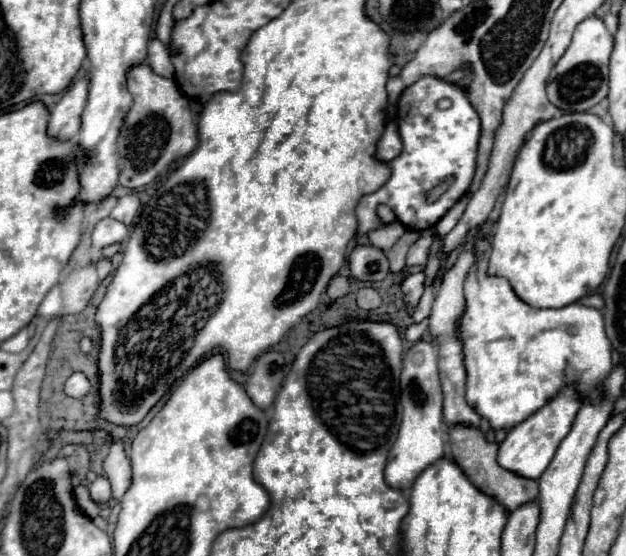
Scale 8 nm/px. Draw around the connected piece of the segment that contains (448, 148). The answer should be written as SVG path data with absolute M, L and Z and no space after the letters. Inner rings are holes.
M421 76L415 84L401 92L397 102L397 124L403 150L389 162L391 178L379 188L379 192L365 194L357 204L357 234L361 236L381 226L381 220L377 216L379 204L387 204L389 208L393 208L397 220L403 222L405 228L429 230L461 196L465 196L473 180L481 122L467 98L467 92L461 86L435 76ZM443 98L451 100L451 106L445 110L437 106L437 102ZM449 176L453 176L455 180L447 188L447 192L443 192L439 200L427 202L427 194Z

